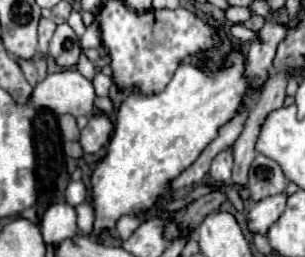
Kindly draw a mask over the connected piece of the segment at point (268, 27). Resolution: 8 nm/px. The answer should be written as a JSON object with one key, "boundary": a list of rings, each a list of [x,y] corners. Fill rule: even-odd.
{"boundary":[[[266,20],[264,26],[256,32],[256,38],[248,48],[248,74],[262,84],[268,78],[268,70],[272,68],[272,60],[276,56],[276,46],[286,38],[286,24]]]}

